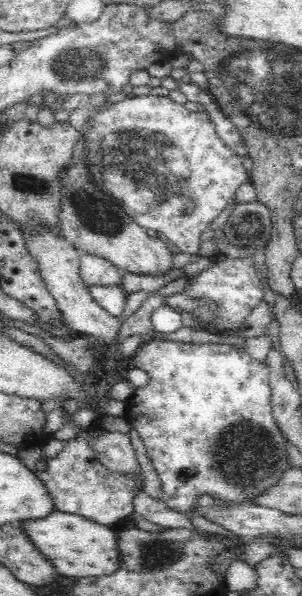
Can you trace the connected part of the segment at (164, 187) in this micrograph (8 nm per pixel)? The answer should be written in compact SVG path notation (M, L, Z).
M155 93L150 95L134 96L127 98L124 101L115 103L113 106L100 110L93 115L93 119L88 117L86 124L88 130L85 131L85 156L89 167L91 167L91 178L97 182L97 186L105 191L114 199L117 204L138 224L144 229L153 229L172 245L176 245L180 253L188 253L188 255L196 255L199 253L198 246L200 238L216 217L220 216L222 210L230 203L230 199L235 197L236 191L240 189L242 183L250 181L250 172L244 168L242 164L243 157L235 154L232 149L226 147L214 131L214 124L204 110L200 112L192 112L186 109L184 104L174 102L168 96L160 96Z

